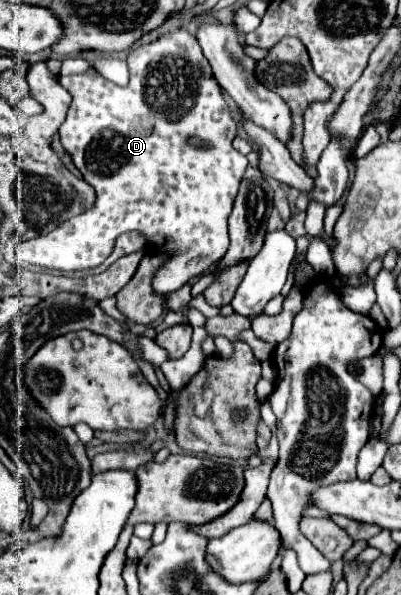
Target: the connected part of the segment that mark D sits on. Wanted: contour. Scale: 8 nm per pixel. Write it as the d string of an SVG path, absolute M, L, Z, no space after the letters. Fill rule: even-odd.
M175 29L151 45L143 45L135 49L135 53L129 53L127 63L131 81L125 87L93 75L93 69L83 75L61 77L61 85L73 95L73 103L65 123L59 127L59 137L73 165L95 189L97 199L95 207L61 223L49 235L23 241L17 247L17 259L45 269L81 271L103 263L113 249L115 237L137 231L145 235L155 255L165 255L165 263L161 263L157 275L153 275L153 291L169 293L201 273L207 273L221 261L221 255L225 255L229 247L227 217L245 173L247 157L231 147L237 123L231 119L229 105L193 35L185 29ZM191 137L205 141L207 147L191 145Z

